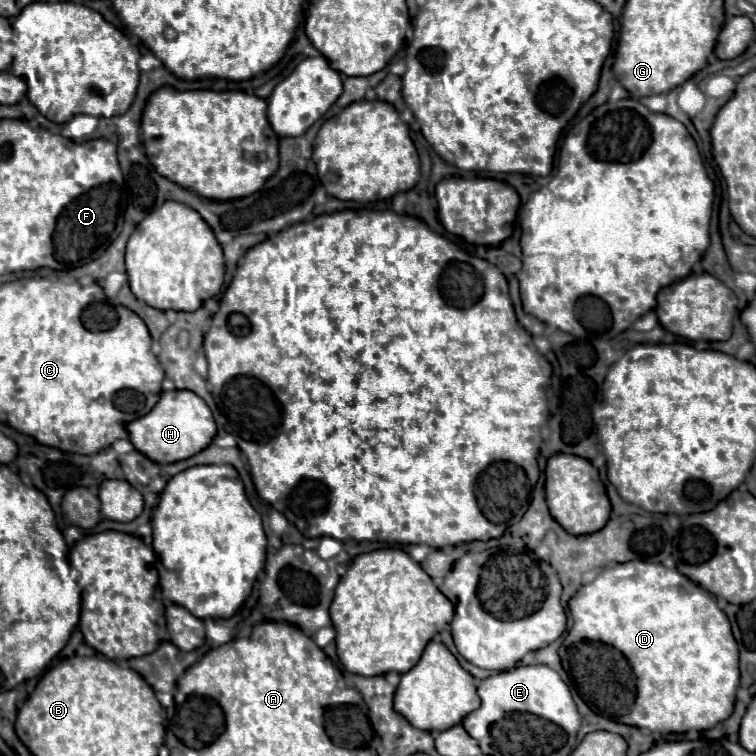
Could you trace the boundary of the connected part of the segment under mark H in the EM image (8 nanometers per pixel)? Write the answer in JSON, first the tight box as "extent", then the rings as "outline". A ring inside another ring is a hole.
{"extent":[126,390,216,464],"outline":[[[190,390],[162,392],[158,404],[146,416],[130,422],[126,430],[134,448],[158,464],[170,464],[190,458],[204,450],[216,436],[216,424],[210,408],[200,396]]]}

